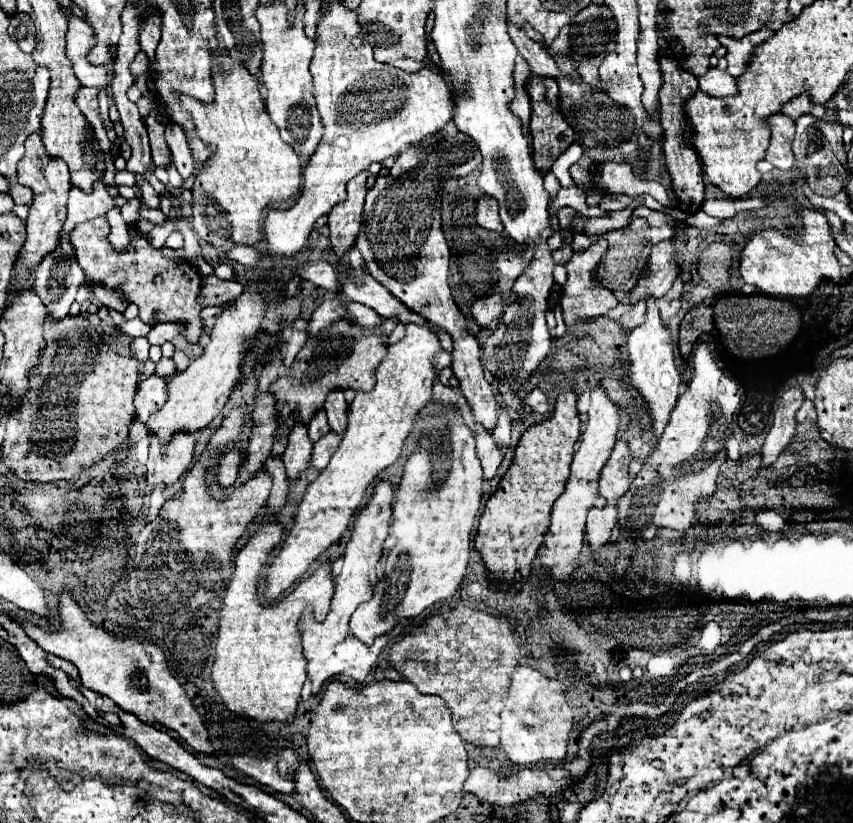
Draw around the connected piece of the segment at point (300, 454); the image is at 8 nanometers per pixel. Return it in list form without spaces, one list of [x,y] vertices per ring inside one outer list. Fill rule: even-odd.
[[[295,421],[293,429],[289,433],[289,445],[283,453],[283,463],[287,467],[289,479],[297,479],[305,471],[305,467],[309,465],[311,449],[313,449],[313,441],[309,439],[307,427],[303,423]]]

